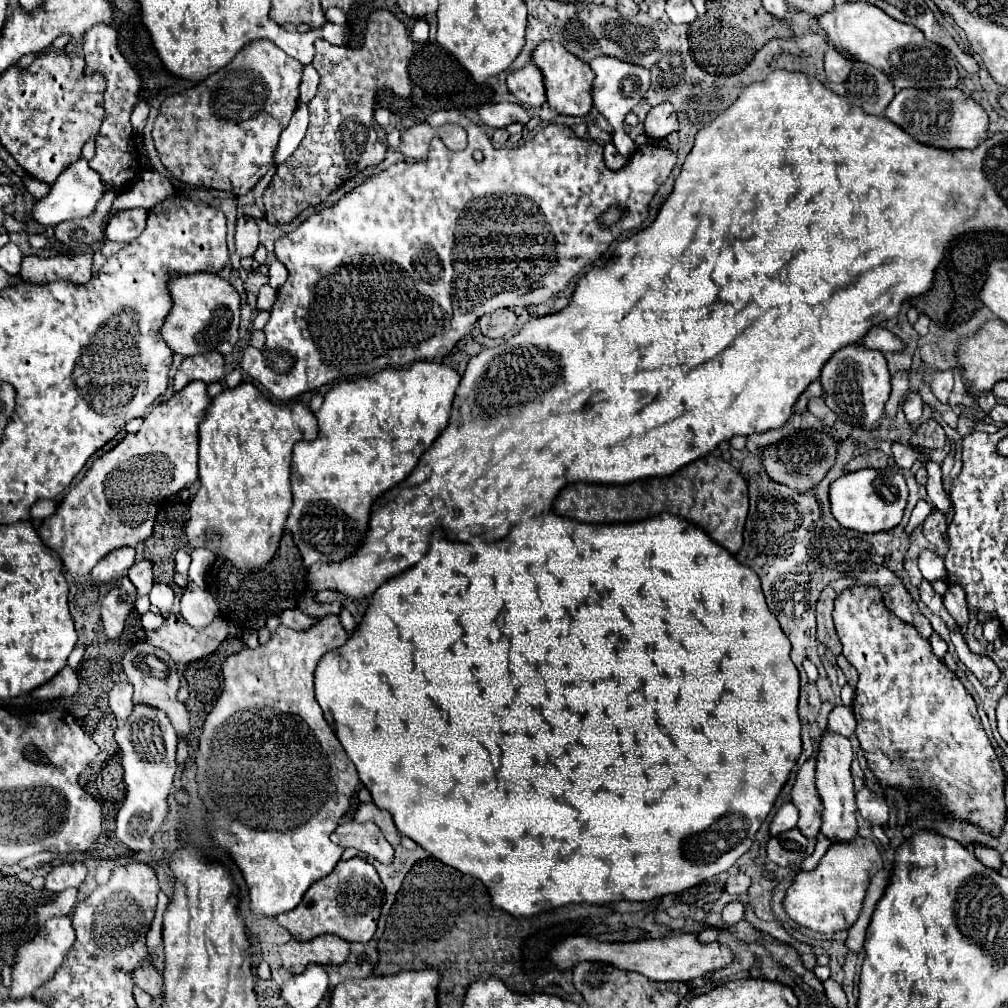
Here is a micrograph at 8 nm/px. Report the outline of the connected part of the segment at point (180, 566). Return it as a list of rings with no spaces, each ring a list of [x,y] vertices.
[[[179,550],[175,555],[175,571],[188,575],[188,569],[191,563],[191,556],[184,550]]]

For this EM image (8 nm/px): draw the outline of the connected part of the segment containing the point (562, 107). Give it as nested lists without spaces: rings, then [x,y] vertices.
[[[551,40],[535,46],[535,50],[531,54],[531,64],[535,64],[543,72],[547,104],[553,110],[557,110],[559,114],[567,114],[567,116],[585,116],[591,110],[591,106],[593,106],[593,100],[591,100],[593,72],[589,68],[589,64],[579,60],[575,54],[567,52],[559,42],[551,42]]]

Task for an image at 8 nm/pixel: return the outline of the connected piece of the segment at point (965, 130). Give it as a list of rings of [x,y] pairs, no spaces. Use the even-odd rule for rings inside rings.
[[[905,88],[897,92],[891,104],[885,108],[885,116],[909,132],[915,140],[939,148],[975,148],[987,138],[987,112],[973,98],[965,96],[961,90],[937,88],[937,90],[917,90]]]

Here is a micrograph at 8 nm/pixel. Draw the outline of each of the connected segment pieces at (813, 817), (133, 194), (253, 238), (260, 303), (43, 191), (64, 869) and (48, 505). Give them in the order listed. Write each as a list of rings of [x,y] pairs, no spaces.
[[[815,756],[807,758],[805,764],[799,768],[793,790],[791,790],[791,802],[799,810],[799,822],[797,828],[807,838],[815,838],[821,828],[821,802],[819,794],[815,790]]]
[[[145,170],[137,176],[137,180],[127,190],[127,194],[115,198],[113,208],[109,212],[121,210],[121,208],[151,210],[153,206],[161,204],[165,198],[169,198],[173,194],[175,194],[175,186],[165,176],[161,176],[153,170]]]
[[[247,218],[247,220],[239,220],[237,222],[237,232],[235,232],[235,252],[239,258],[249,258],[255,254],[259,240],[257,240],[259,228],[257,222]]]
[[[269,284],[261,286],[259,294],[257,294],[257,310],[269,310],[275,302],[275,296],[277,296],[277,292]]]
[[[29,178],[29,180],[23,180],[23,184],[25,184],[25,188],[27,188],[27,192],[35,198],[35,200],[43,200],[43,196],[47,196],[47,192],[49,192],[49,184],[43,184],[41,180],[35,180],[35,178]]]
[[[65,862],[57,868],[53,868],[47,876],[45,876],[45,888],[49,892],[63,892],[69,886],[79,886],[87,876],[87,868],[81,862]]]
[[[41,499],[32,505],[30,515],[32,519],[42,521],[51,516],[55,512],[56,507],[57,503],[55,500]]]

